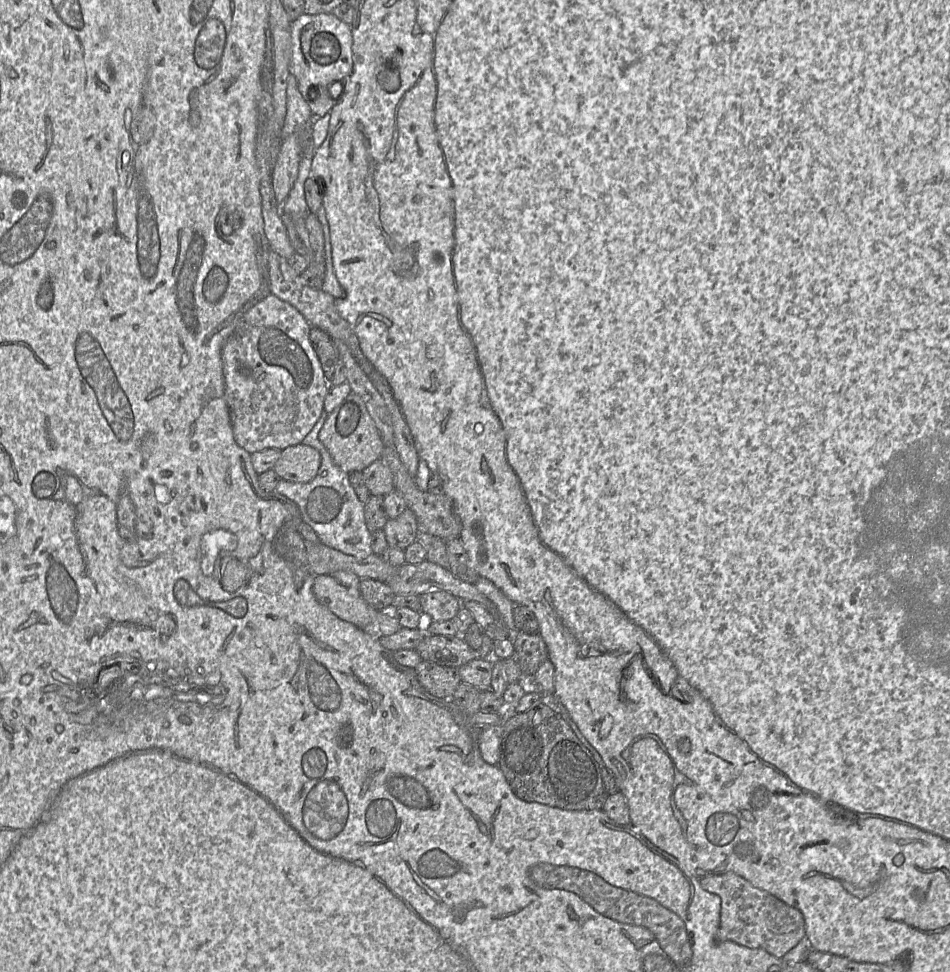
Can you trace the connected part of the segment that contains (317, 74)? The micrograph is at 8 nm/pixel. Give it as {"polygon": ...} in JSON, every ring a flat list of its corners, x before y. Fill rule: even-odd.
{"polygon":[[332,13,301,14,291,22,290,74,298,82,298,88,306,100,311,100,312,86,327,88,334,82,344,82,353,71,353,36,351,25]]}

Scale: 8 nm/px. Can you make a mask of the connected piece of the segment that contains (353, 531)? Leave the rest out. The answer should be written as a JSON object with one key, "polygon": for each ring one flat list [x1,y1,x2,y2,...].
{"polygon":[[323,410,319,420,302,441,302,444,315,448,321,455,321,464,315,478,307,483,295,483,280,479,275,487,275,492,297,505,303,522,314,530,323,544,357,559,364,559,373,554,371,532,365,523,364,504,358,499,349,482,349,473,340,469,333,462,318,437,328,414]]}

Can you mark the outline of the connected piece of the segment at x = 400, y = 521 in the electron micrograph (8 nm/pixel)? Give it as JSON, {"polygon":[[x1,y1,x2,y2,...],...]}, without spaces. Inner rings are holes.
{"polygon":[[406,510,395,519,388,519,383,526,388,546,406,549,418,538,418,523,414,513]]}

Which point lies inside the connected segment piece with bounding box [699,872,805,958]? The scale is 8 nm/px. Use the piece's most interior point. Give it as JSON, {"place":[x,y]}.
{"place":[749,916]}

